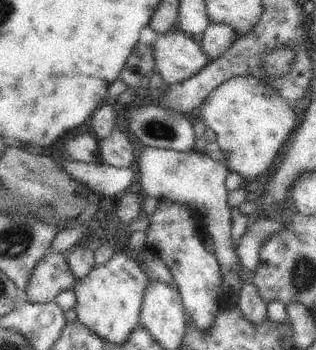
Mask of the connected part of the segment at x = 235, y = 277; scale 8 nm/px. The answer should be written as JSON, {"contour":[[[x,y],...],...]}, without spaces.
{"contour":[[[139,146],[137,153],[137,167],[136,168],[136,183],[139,189],[146,194],[156,197],[156,199],[171,199],[172,201],[186,204],[200,210],[203,213],[204,225],[207,225],[207,241],[212,252],[216,254],[219,261],[220,269],[222,269],[223,283],[222,288],[224,293],[230,297],[230,301],[235,303],[238,308],[237,301],[239,300],[239,293],[241,287],[244,285],[246,278],[244,268],[239,263],[236,254],[238,241],[233,243],[230,229],[232,227],[232,219],[230,217],[229,203],[227,202],[226,177],[228,177],[229,169],[224,164],[209,158],[206,154],[199,153],[195,150],[188,152],[177,152],[174,150],[165,150],[164,148],[149,148],[146,146]]]}

